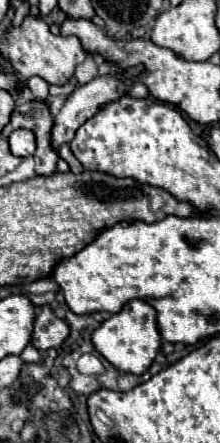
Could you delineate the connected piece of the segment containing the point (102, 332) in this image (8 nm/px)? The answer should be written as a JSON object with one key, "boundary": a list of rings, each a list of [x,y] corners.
{"boundary":[[[131,299],[123,305],[119,313],[113,313],[93,331],[93,345],[115,369],[135,375],[145,373],[161,349],[161,335],[155,323],[155,309],[143,299]]]}

